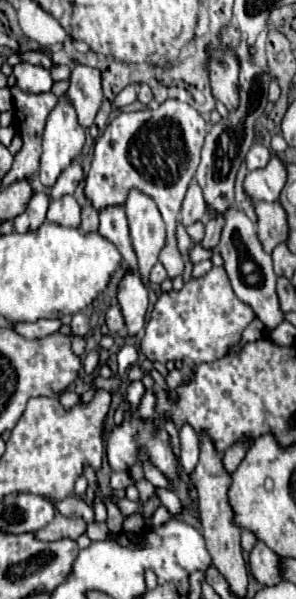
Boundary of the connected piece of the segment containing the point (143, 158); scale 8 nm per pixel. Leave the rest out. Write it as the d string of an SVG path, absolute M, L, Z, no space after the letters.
M168 99L154 109L142 109L134 113L120 113L114 117L102 137L96 141L90 173L86 175L86 197L100 211L108 205L122 205L130 189L140 189L150 195L166 223L168 245L160 251L160 263L168 271L170 279L176 279L184 271L184 261L176 247L174 229L182 199L188 183L194 177L200 163L200 149L208 131L206 121L196 109L176 99Z

